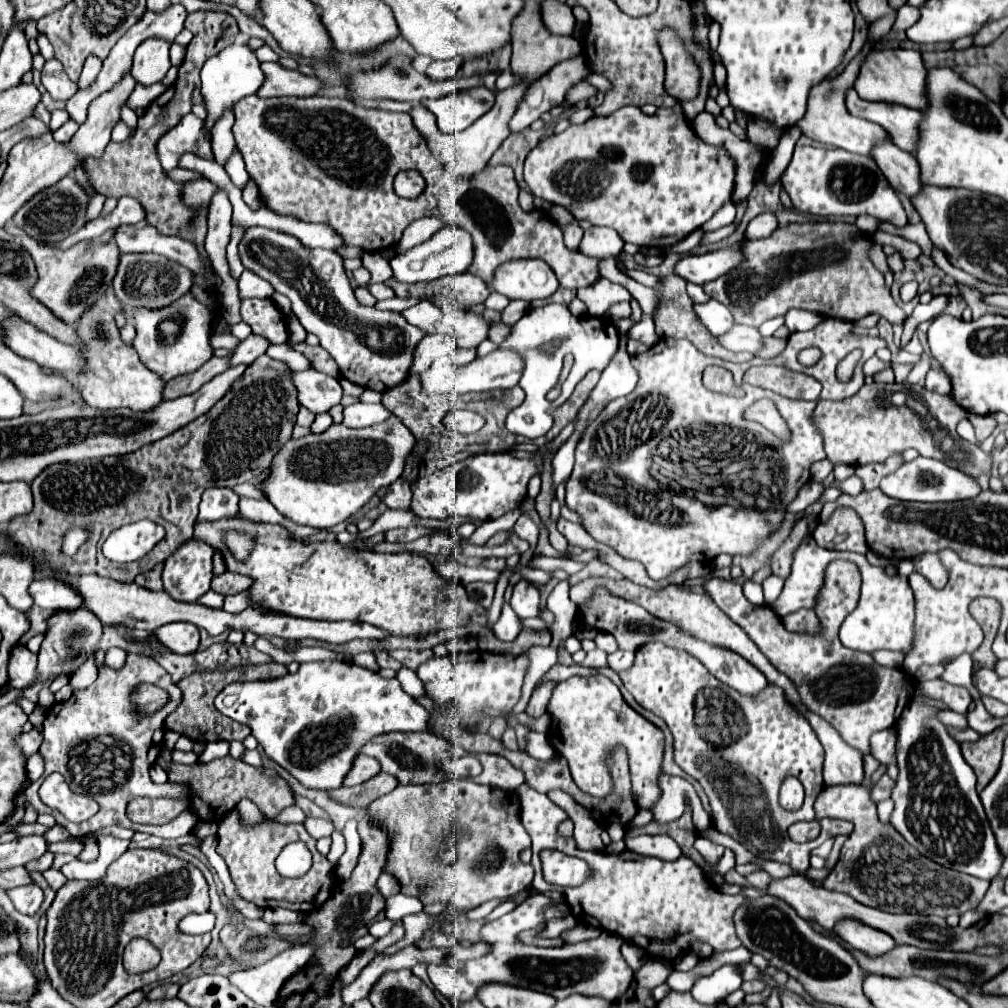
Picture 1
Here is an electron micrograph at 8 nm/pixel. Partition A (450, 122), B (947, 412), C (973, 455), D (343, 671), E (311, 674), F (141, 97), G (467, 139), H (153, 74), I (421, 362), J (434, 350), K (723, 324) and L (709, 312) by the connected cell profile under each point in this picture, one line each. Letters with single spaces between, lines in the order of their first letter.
A
B C
D E
F
G
H
I J
K L

